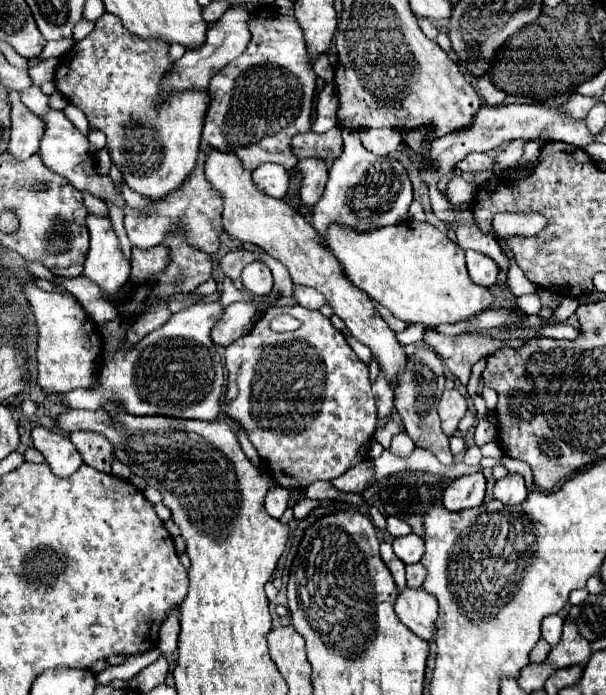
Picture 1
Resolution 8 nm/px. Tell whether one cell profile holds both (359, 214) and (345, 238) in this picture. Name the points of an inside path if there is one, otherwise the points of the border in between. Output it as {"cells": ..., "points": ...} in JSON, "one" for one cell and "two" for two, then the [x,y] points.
{"cells":"two","points":[[323,236],[328,232],[330,225],[334,223],[365,233],[397,225],[409,219]]}

